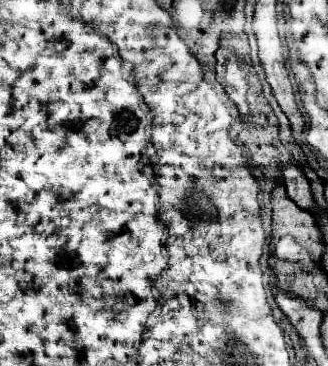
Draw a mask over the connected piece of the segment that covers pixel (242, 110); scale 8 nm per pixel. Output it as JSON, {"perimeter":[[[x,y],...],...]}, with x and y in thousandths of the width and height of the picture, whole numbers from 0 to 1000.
{"perimeter":[[[680,128],[662,134],[655,156],[662,156],[662,221],[680,232],[698,270],[723,287],[729,314],[741,325],[765,320],[765,287],[753,276],[759,227],[753,227],[753,199],[735,189],[729,156]]]}

